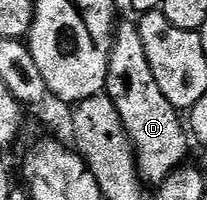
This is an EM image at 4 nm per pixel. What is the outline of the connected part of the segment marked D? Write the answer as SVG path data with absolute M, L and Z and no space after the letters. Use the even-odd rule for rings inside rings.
M136 21L124 22L116 27L113 36L105 90L123 120L123 128L137 155L138 174L146 183L160 184L186 161L191 138L182 115L159 92L155 76L151 76L151 64L147 64L147 52L143 52L143 38L139 36Z

